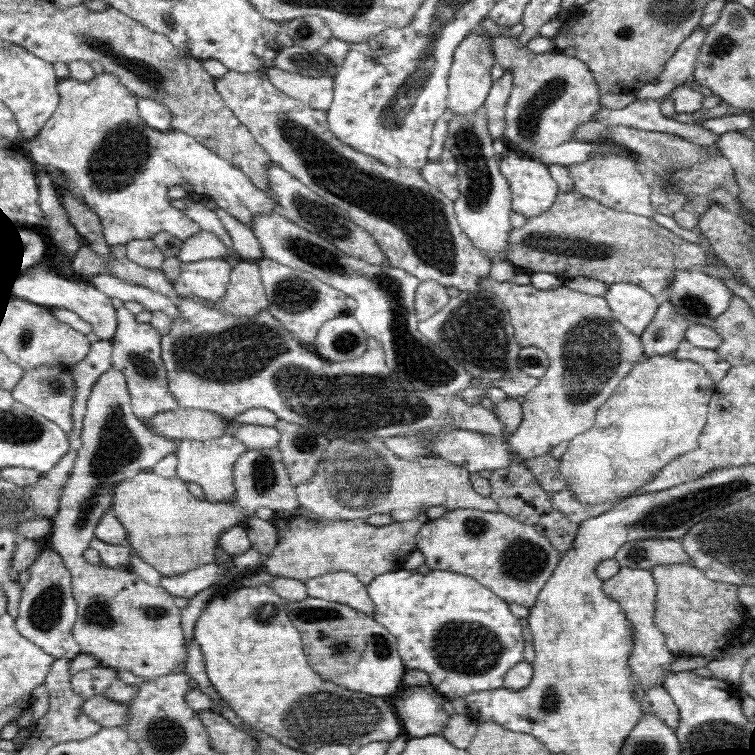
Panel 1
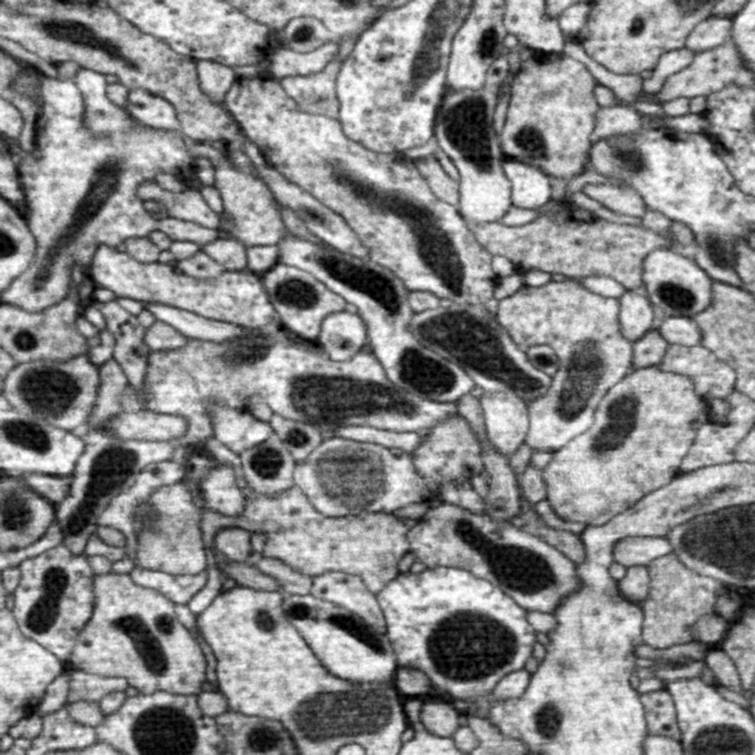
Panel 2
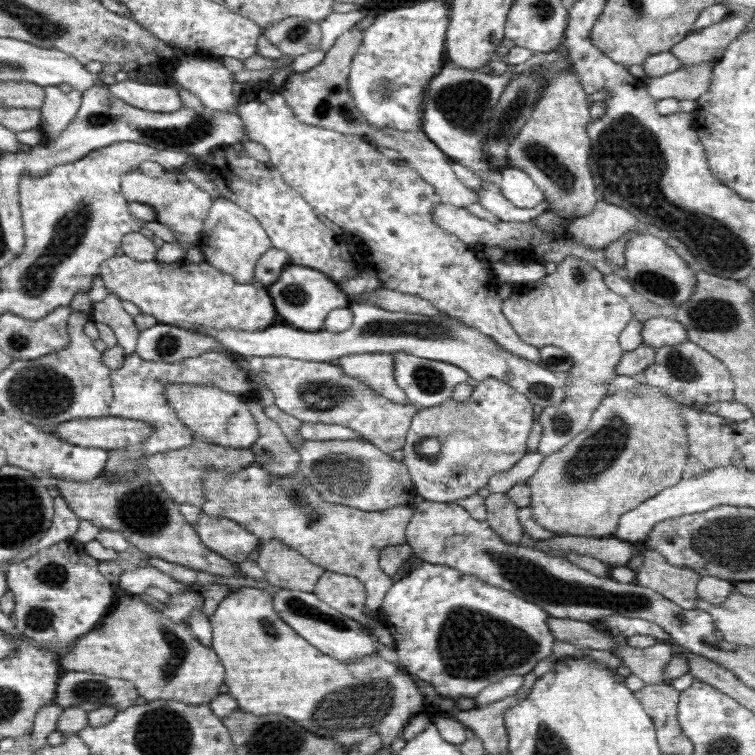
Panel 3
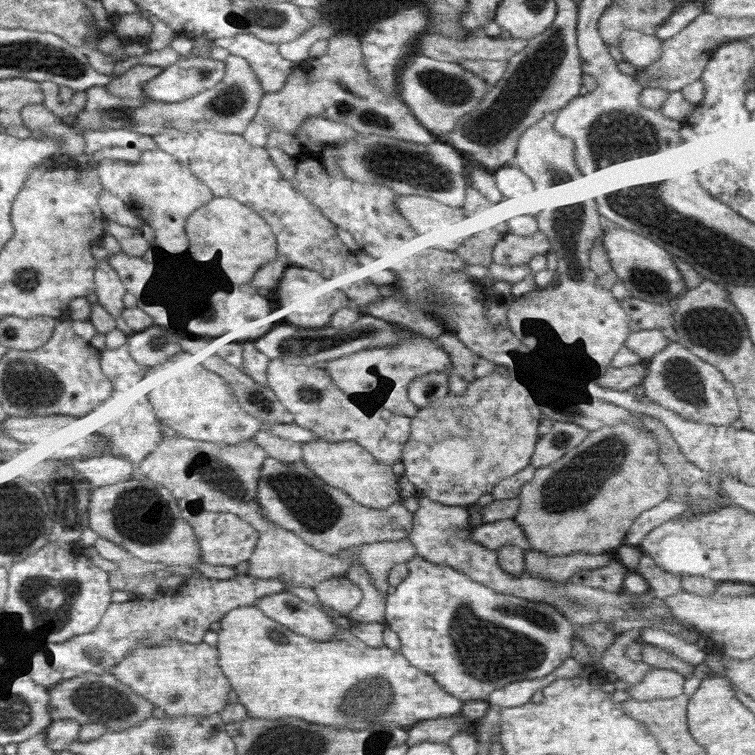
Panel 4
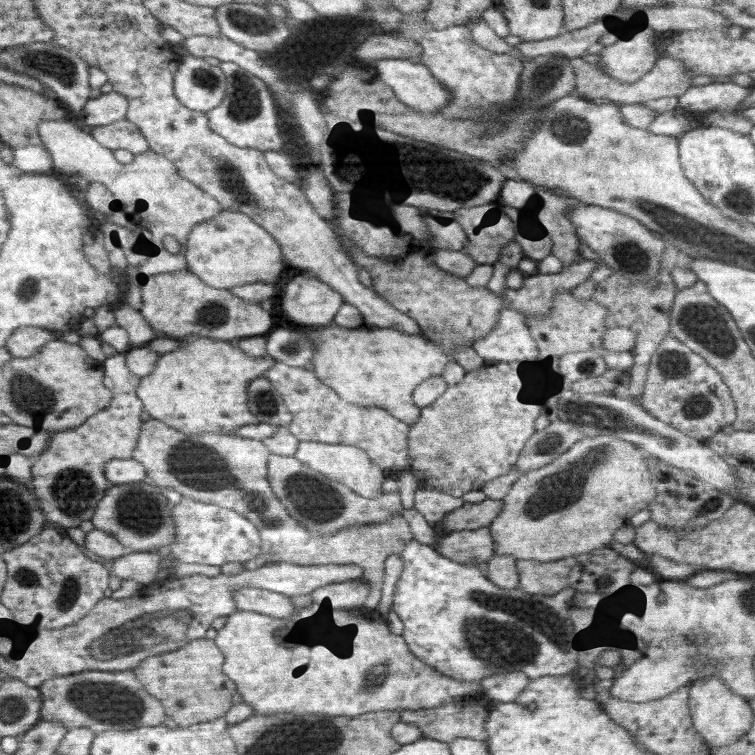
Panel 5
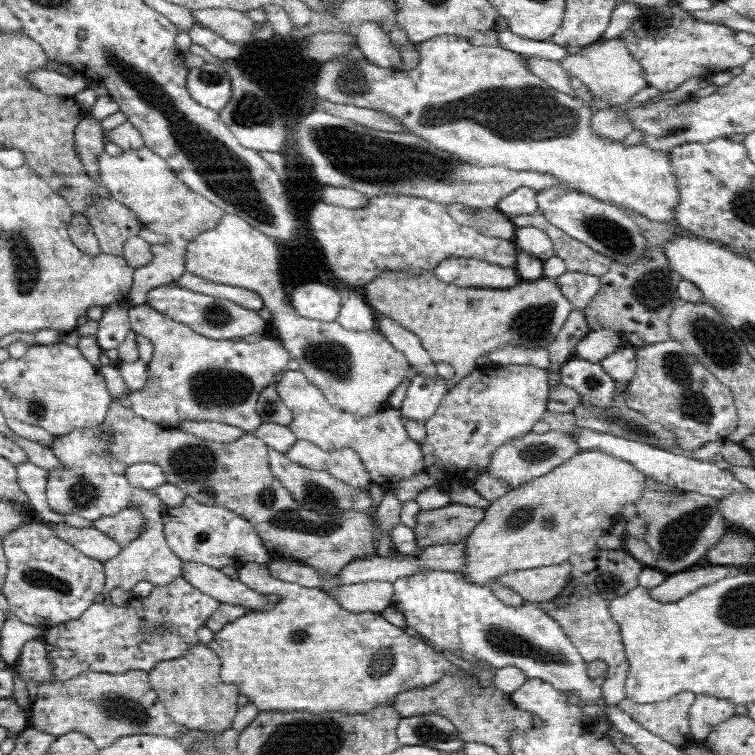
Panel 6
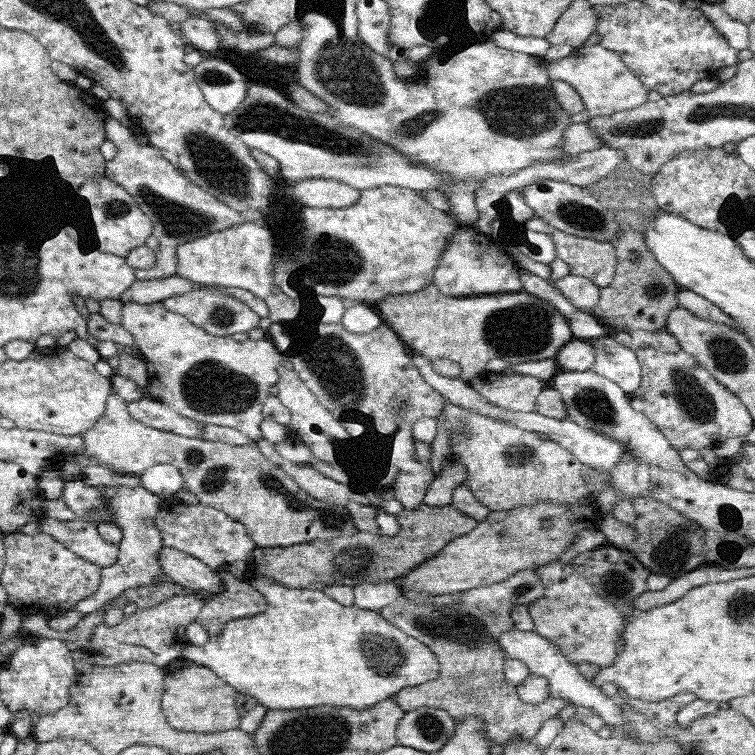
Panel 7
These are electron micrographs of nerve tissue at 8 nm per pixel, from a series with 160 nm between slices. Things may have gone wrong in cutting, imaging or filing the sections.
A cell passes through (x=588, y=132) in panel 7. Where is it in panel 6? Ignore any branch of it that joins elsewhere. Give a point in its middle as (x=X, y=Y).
(x=613, y=125)

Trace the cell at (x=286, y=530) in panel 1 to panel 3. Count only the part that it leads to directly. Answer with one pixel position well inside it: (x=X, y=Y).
(x=344, y=540)

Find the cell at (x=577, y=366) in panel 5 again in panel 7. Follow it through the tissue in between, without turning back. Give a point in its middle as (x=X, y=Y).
(x=650, y=468)

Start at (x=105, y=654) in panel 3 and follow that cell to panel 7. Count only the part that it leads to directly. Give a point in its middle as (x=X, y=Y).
(x=196, y=700)

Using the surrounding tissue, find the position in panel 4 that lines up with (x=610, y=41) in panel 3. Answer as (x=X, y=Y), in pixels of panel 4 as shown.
(x=606, y=31)

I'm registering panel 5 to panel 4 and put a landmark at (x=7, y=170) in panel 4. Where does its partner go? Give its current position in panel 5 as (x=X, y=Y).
(x=10, y=178)

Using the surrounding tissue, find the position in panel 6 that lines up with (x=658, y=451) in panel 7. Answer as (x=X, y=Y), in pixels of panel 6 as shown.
(x=658, y=451)

